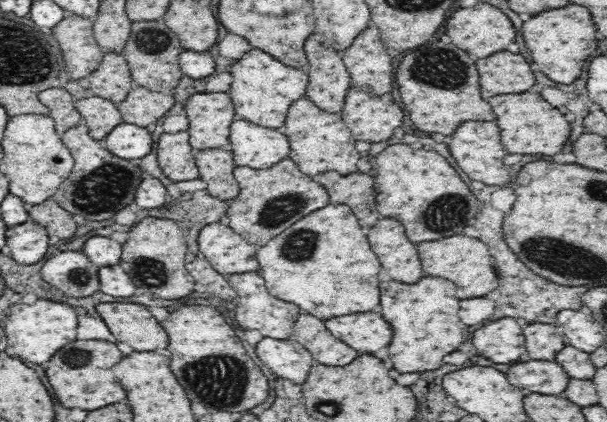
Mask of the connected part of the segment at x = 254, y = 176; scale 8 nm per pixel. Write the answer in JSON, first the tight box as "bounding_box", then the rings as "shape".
{"bounding_box":[225,159,330,246],"shape":[[[282,159],[274,163],[274,167],[266,169],[235,166],[233,176],[238,182],[239,194],[229,201],[225,213],[229,219],[228,226],[253,246],[266,245],[299,219],[330,203],[326,188],[300,173],[298,165],[290,159]]]}

